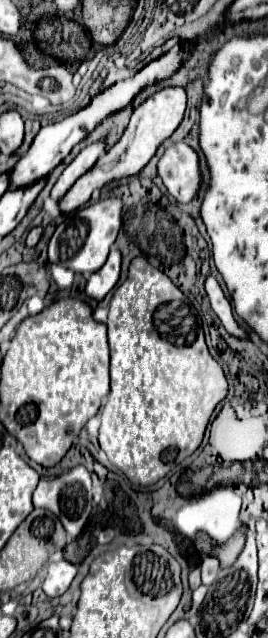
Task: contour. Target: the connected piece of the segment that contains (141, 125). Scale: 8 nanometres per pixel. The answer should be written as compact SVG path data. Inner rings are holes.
M168 86L168 88L162 88L162 90L154 92L152 96L148 96L134 110L134 114L130 118L130 124L128 124L126 132L122 134L122 138L106 154L102 154L98 158L98 162L92 166L92 170L88 170L88 174L80 176L74 182L74 186L68 190L68 194L64 194L64 198L60 198L60 202L58 202L60 212L68 214L68 212L84 206L90 200L92 192L96 188L102 188L110 180L138 174L148 164L148 160L154 156L158 146L178 128L178 124L182 122L182 116L184 116L184 110L186 110L186 92L180 86L174 86L174 88Z

